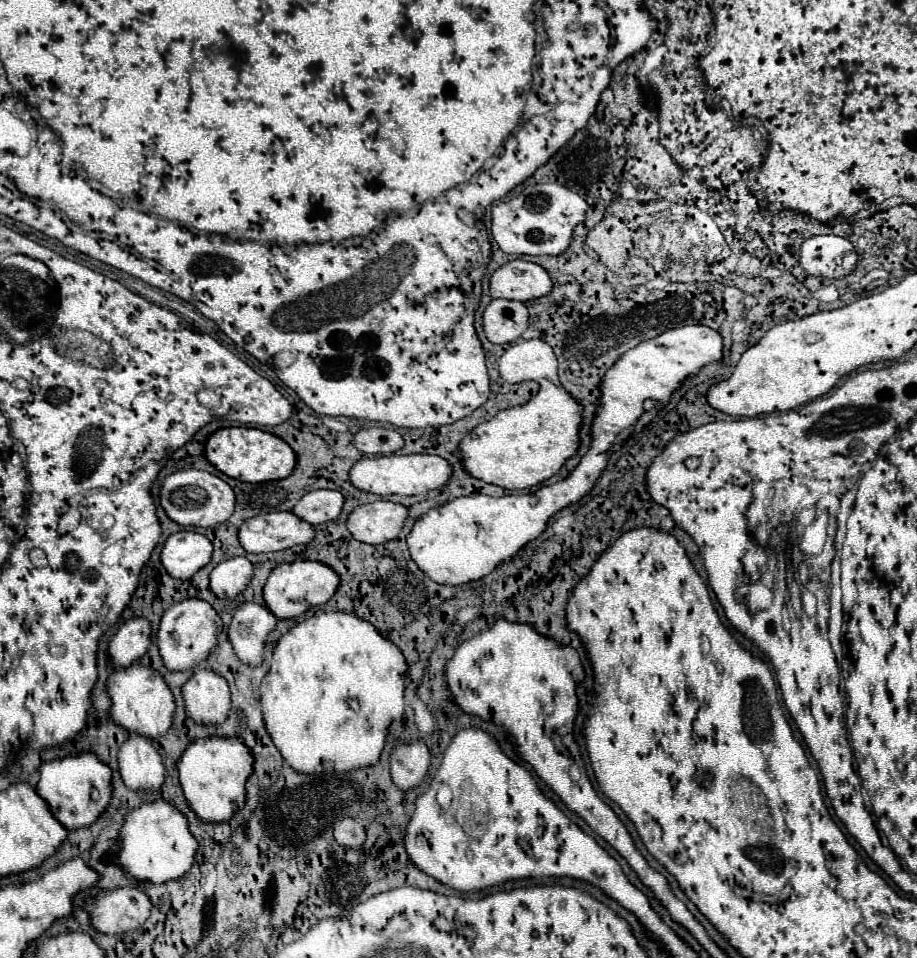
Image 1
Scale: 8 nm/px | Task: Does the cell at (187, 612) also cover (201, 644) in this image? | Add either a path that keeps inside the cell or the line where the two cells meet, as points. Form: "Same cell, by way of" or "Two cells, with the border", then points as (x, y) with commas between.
Same cell, by way of (192, 629)

